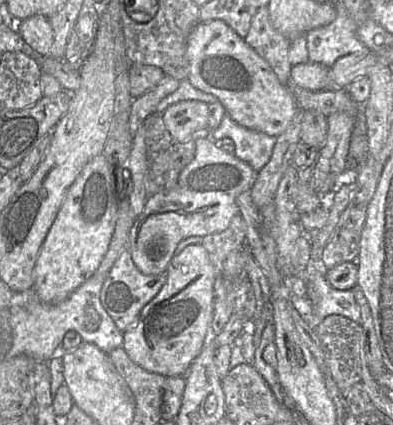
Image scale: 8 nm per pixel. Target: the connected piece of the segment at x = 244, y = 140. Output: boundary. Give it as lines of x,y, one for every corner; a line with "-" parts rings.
227,114
220,125
210,132
210,137
214,141
232,139
235,143
234,156
249,164
256,172
269,162
276,142
276,137
243,127

